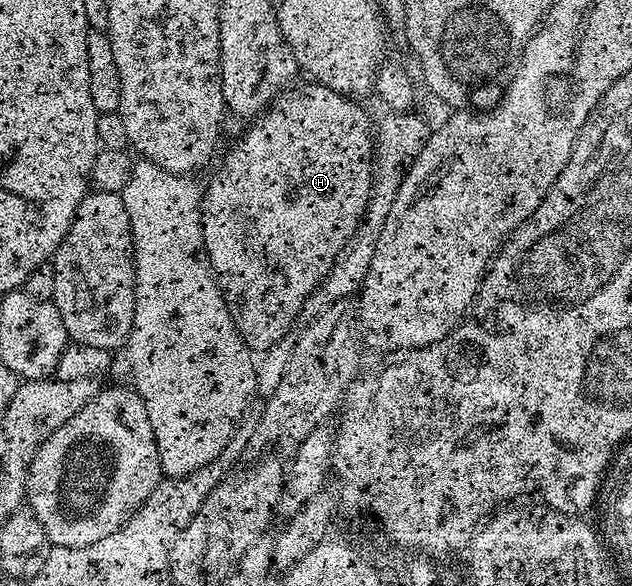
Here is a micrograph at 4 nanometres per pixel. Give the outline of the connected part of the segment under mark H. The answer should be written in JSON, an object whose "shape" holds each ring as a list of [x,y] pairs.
{"shape":[[[323,84],[298,85],[284,91],[262,113],[252,119],[245,130],[245,135],[230,148],[221,162],[221,171],[217,174],[217,182],[204,187],[201,195],[201,223],[203,224],[203,244],[207,248],[209,263],[217,276],[225,302],[229,306],[229,315],[235,320],[235,328],[239,336],[249,345],[250,350],[260,352],[277,346],[285,337],[290,337],[289,329],[301,317],[301,309],[307,300],[317,291],[317,285],[331,272],[331,264],[343,252],[343,248],[353,239],[353,234],[359,228],[361,217],[369,209],[369,198],[373,195],[373,168],[375,165],[375,134],[369,130],[369,118],[361,107],[360,101],[354,100],[348,94],[340,94]]]}

